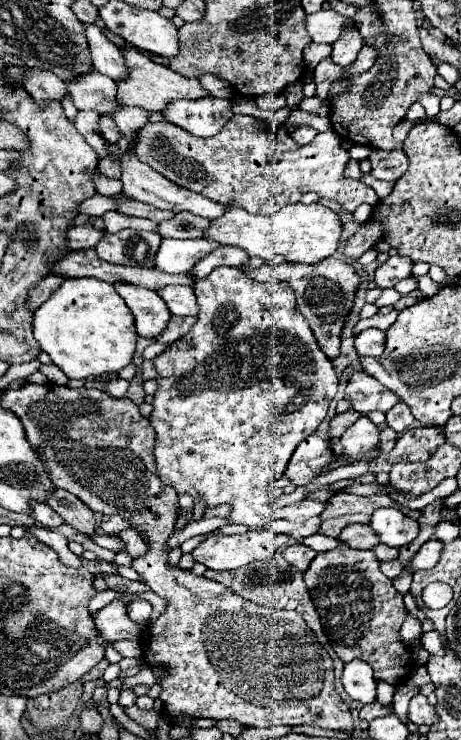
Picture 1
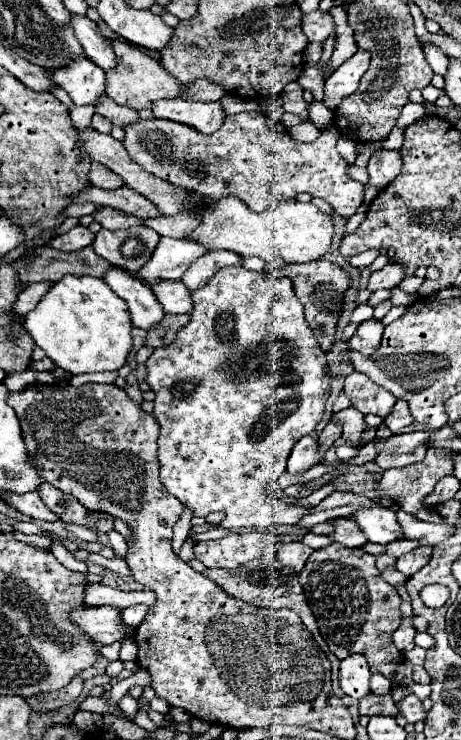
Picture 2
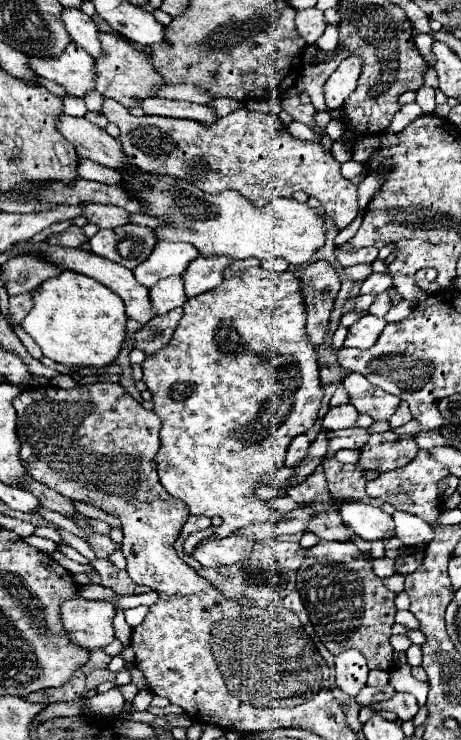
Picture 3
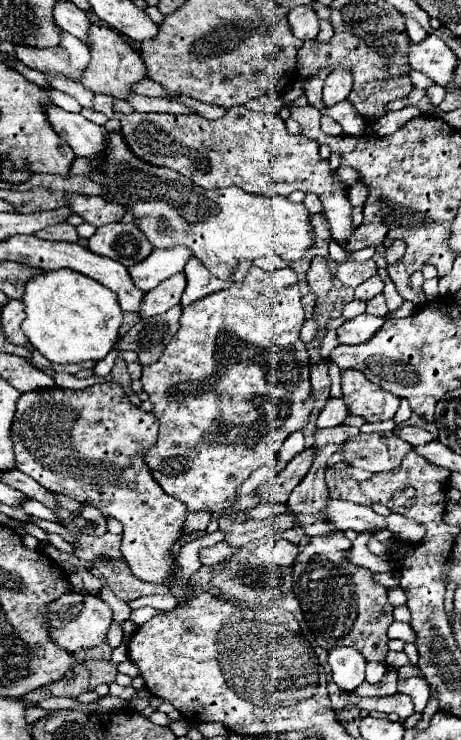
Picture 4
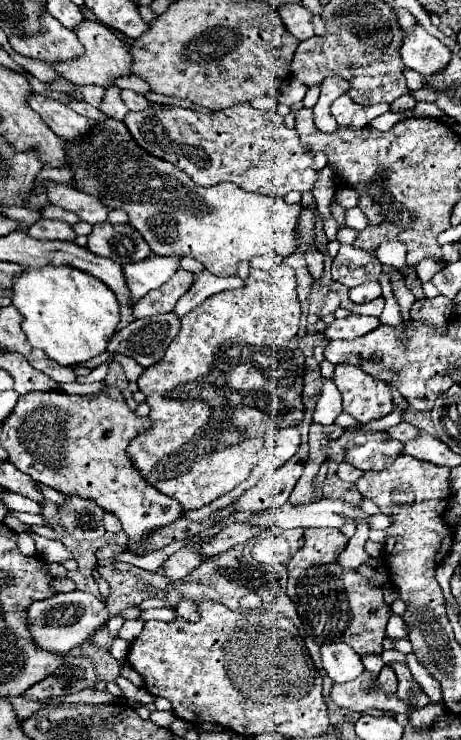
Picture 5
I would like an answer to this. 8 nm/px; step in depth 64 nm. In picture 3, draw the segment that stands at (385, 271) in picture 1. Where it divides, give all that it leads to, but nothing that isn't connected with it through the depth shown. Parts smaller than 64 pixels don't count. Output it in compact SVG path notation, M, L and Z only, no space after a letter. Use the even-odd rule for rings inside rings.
M388 272L370 274L360 286L360 294L380 294L380 292L388 290L392 284L394 284L394 280L392 280L392 276Z

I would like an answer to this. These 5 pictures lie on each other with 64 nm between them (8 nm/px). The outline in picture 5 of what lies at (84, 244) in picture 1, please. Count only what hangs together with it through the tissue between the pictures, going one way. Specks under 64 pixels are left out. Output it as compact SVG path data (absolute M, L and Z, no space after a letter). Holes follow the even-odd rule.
M38 220L28 234L38 240L76 240L76 232L62 220Z

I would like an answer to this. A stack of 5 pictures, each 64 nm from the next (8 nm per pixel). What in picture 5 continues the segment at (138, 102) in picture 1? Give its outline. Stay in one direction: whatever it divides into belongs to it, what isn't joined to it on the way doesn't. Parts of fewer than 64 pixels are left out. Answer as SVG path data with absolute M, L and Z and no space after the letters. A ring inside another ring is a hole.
M86 20L84 24L80 24L76 34L78 34L78 40L84 44L86 54L80 60L72 60L72 64L56 64L54 66L54 70L60 72L66 80L70 80L78 86L92 84L92 86L110 88L110 86L114 86L116 78L132 74L132 54L128 52L128 46L114 34L114 30L110 30L108 26L104 26L100 22Z

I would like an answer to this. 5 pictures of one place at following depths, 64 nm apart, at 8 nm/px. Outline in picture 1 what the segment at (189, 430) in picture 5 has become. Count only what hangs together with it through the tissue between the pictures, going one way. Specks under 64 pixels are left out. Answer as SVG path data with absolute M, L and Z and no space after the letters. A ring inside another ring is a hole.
M216 268L212 270L212 274L208 274L206 278L198 280L194 284L194 292L200 304L200 312L198 312L198 322L192 326L192 330L178 340L170 350L162 352L158 358L154 358L156 370L158 370L158 392L154 396L154 410L150 416L150 424L156 430L156 450L154 450L154 458L158 462L158 476L162 478L164 484L176 488L178 494L186 492L192 498L196 498L198 494L204 494L204 500L208 504L208 508L220 506L224 502L232 504L232 514L230 514L230 522L232 524L246 524L248 528L264 528L268 522L272 522L272 518L276 520L290 520L290 522L304 522L312 516L320 516L326 508L326 502L314 502L314 500L300 500L298 504L286 506L286 508L272 508L270 506L270 498L266 492L266 486L270 486L272 480L278 480L282 476L282 470L286 468L292 452L296 450L296 446L308 438L310 434L314 434L314 430L318 428L318 424L324 420L330 400L336 396L338 392L338 376L334 372L334 366L330 362L328 356L324 356L324 352L320 350L320 346L316 344L316 338L306 322L306 318L300 314L298 306L296 306L296 298L292 288L282 282L282 280L272 280L272 282L256 282L252 278L248 278L244 272L240 272L240 268Z

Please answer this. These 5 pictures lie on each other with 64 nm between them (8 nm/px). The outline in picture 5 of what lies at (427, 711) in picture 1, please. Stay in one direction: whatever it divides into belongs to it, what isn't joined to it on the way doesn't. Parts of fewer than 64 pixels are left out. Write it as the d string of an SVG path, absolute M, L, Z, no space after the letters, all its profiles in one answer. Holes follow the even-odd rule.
M364 672L360 680L352 680L348 684L334 684L332 688L332 700L348 710L364 712L364 710L386 710L386 712L396 712L396 714L406 714L408 704L400 700L395 693L382 692L382 690L372 690L368 692L366 688L372 686L374 680Z

